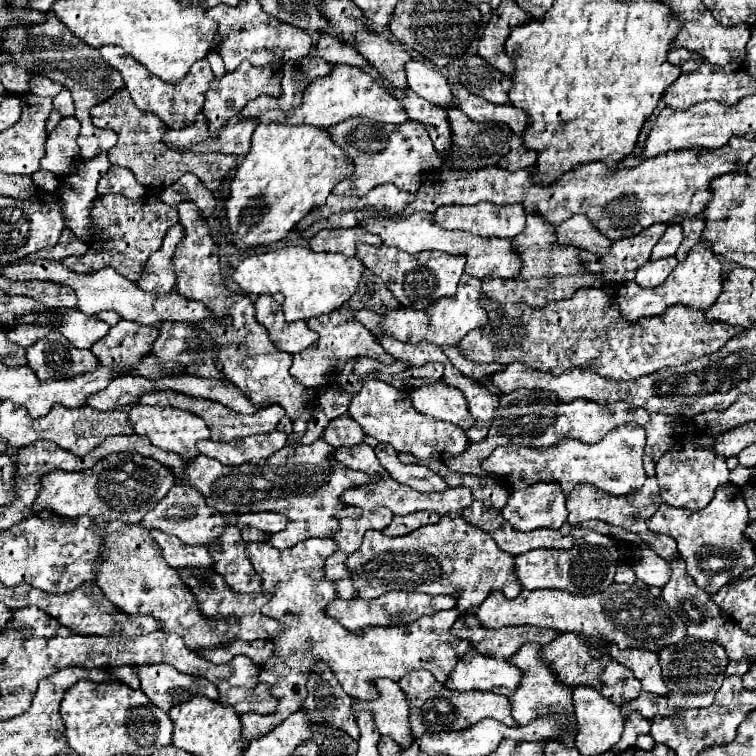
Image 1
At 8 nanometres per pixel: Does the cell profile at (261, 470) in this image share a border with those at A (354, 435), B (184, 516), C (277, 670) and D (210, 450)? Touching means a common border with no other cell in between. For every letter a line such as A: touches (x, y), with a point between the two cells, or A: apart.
A: touches (327, 442)
B: touches (203, 497)
C: touches (311, 537)
D: touches (243, 462)

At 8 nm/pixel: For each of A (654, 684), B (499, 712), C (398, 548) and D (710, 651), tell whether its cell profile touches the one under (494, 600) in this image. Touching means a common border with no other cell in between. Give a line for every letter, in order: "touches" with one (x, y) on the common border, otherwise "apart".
A: touches (631, 648)
B: apart
C: touches (501, 593)
D: touches (671, 644)

